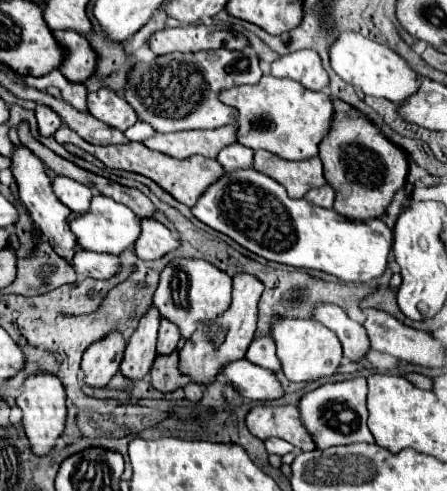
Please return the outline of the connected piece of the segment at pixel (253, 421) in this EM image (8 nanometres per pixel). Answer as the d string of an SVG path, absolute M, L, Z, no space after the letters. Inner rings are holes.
M259 405L249 411L247 427L261 441L269 437L279 437L293 443L293 447L301 451L317 449L311 435L305 431L305 425L301 423L299 417L299 409L295 405L281 405L281 407Z

